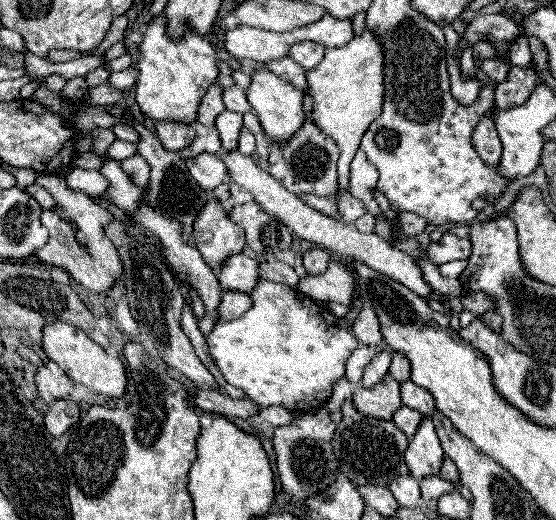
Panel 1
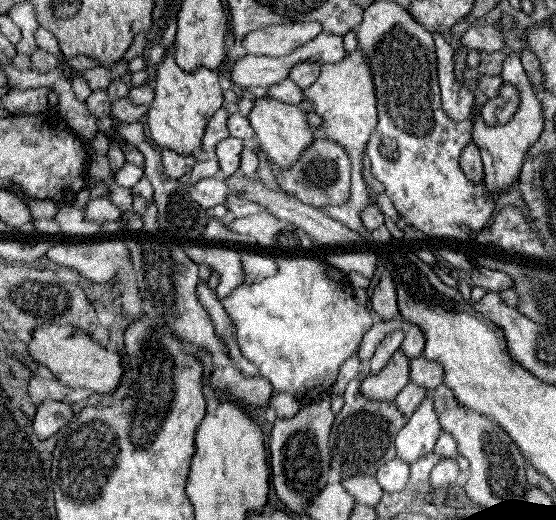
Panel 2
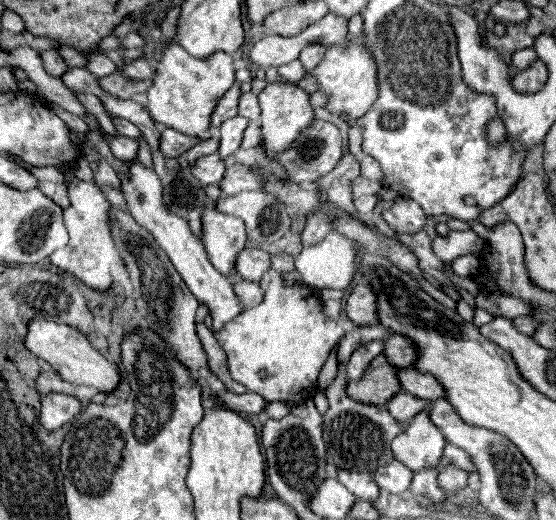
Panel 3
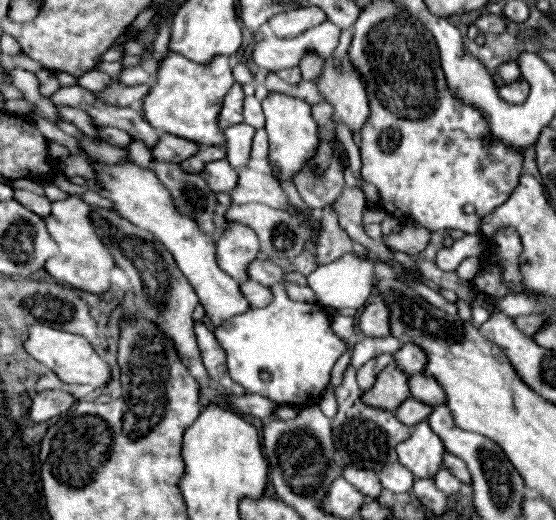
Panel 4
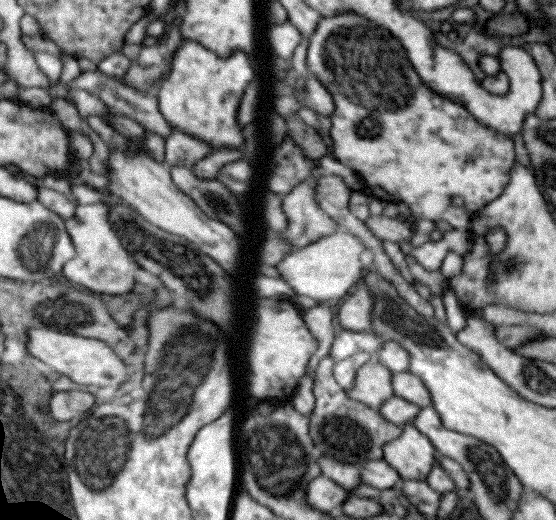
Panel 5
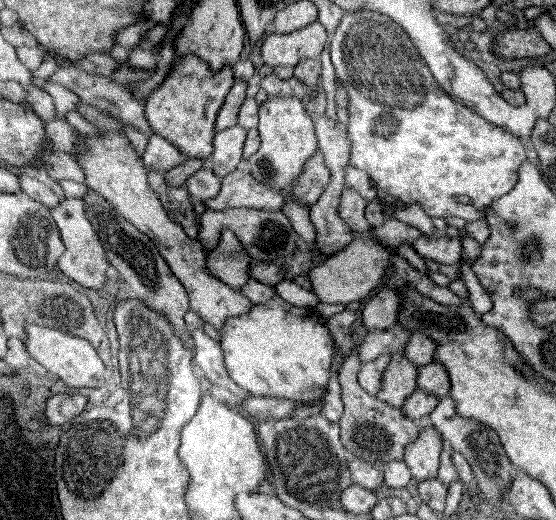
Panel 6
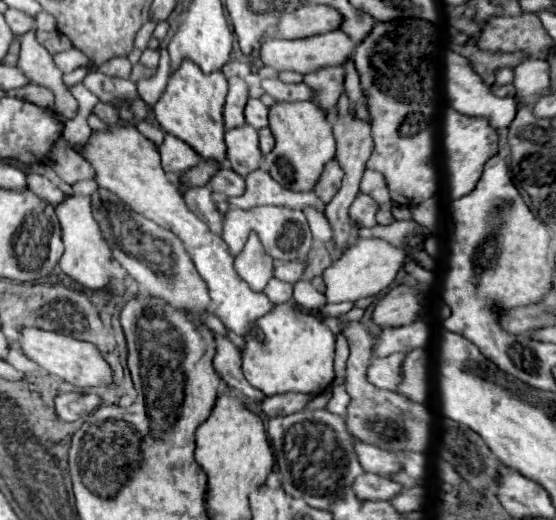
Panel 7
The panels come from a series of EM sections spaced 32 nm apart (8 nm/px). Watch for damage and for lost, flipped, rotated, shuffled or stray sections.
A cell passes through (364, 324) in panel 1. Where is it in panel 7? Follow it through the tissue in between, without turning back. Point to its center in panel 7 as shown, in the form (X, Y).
(397, 310)

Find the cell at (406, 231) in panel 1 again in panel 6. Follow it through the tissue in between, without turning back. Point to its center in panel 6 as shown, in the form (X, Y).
(395, 233)

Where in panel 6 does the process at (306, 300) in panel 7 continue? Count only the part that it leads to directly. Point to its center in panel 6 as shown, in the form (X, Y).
(294, 294)

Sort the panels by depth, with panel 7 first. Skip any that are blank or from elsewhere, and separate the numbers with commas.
7, 6, 5, 4, 3, 2, 1

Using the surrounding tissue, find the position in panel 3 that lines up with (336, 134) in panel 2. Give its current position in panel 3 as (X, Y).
(332, 111)

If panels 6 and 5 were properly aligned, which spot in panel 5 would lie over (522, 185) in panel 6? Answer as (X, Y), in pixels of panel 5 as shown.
(513, 189)

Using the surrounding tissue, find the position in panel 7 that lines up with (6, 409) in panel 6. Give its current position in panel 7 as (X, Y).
(13, 408)

